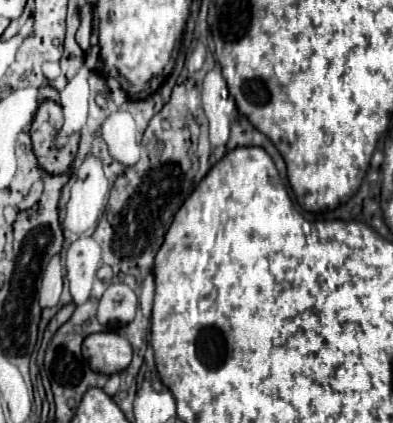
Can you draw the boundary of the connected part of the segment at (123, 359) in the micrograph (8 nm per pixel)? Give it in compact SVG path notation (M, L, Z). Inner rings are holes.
M113 331L89 335L83 341L83 353L89 367L103 375L125 371L133 357L133 349L129 341Z

